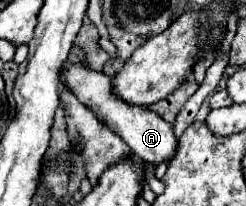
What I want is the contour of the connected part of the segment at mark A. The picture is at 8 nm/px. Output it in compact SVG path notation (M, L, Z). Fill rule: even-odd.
M73 64L62 69L61 82L73 90L73 94L81 100L81 104L93 108L97 116L113 132L117 132L129 144L131 152L137 158L145 160L147 164L155 164L155 166L175 158L179 142L177 142L177 136L173 134L173 126L145 106L129 106L123 100L119 100L112 92L110 77L102 72L87 70L82 64Z

